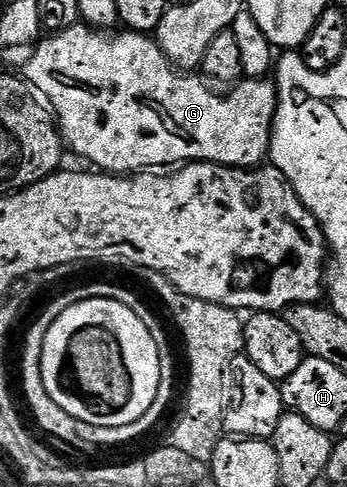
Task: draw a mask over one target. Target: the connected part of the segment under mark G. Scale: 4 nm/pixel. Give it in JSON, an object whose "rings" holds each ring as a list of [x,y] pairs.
{"rings":[[[88,25],[72,26],[62,34],[38,41],[25,66],[24,81],[32,89],[34,86],[36,93],[51,107],[68,149],[70,146],[79,157],[86,158],[93,165],[90,167],[122,176],[190,162],[257,168],[269,158],[269,141],[273,139],[273,121],[277,115],[277,88],[272,81],[241,80],[230,89],[234,89],[230,94],[220,98],[213,94],[209,87],[212,85],[204,77],[193,72],[178,72],[150,35],[121,33],[125,34],[108,38],[105,35],[108,33]]]}

